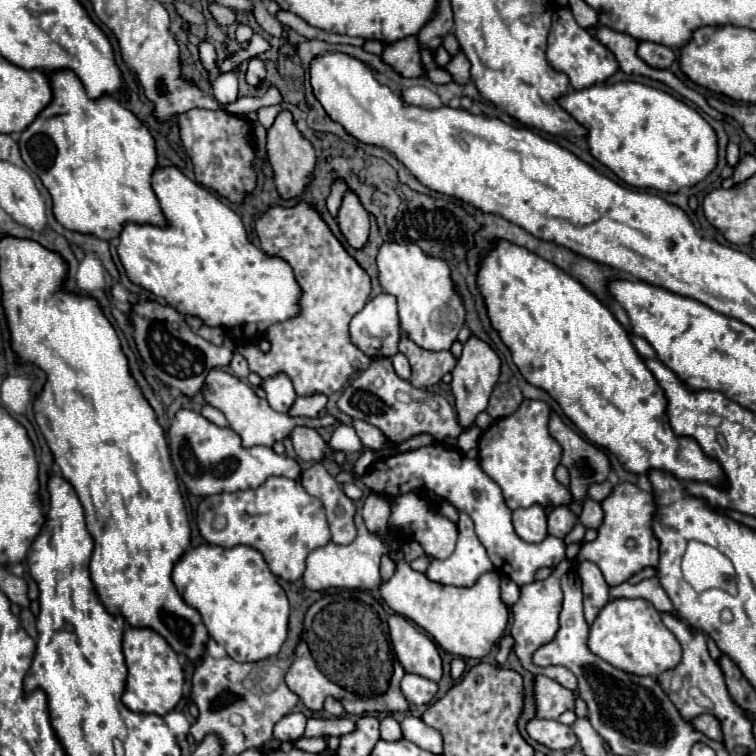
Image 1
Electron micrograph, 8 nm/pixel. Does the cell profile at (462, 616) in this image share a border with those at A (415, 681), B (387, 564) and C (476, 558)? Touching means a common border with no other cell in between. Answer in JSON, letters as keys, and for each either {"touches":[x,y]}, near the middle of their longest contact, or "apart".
{"A":"apart","B":{"touches":[395,568]},"C":{"touches":[456,585]}}

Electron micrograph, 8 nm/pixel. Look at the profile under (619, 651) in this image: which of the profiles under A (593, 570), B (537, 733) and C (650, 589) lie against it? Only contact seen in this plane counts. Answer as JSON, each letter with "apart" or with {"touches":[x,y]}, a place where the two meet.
{"A":{"touches":[599,611]},"B":"apart","C":{"touches":[641,598]}}

